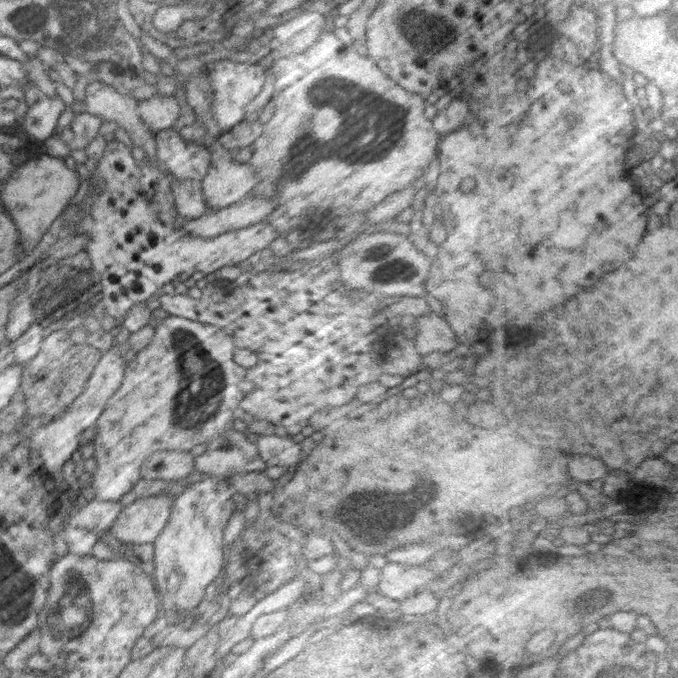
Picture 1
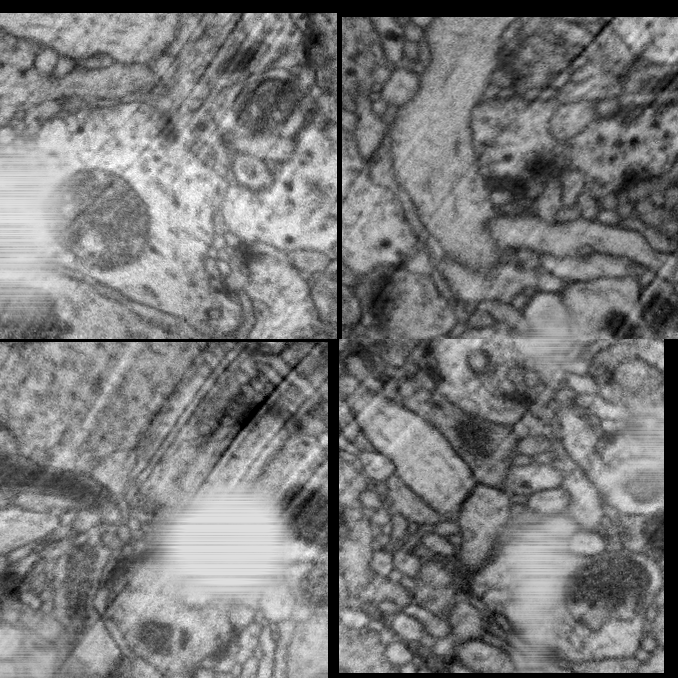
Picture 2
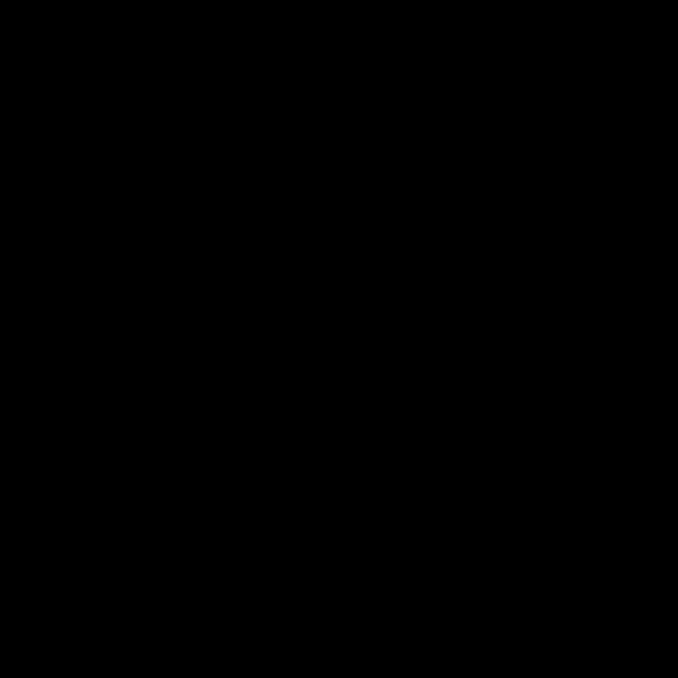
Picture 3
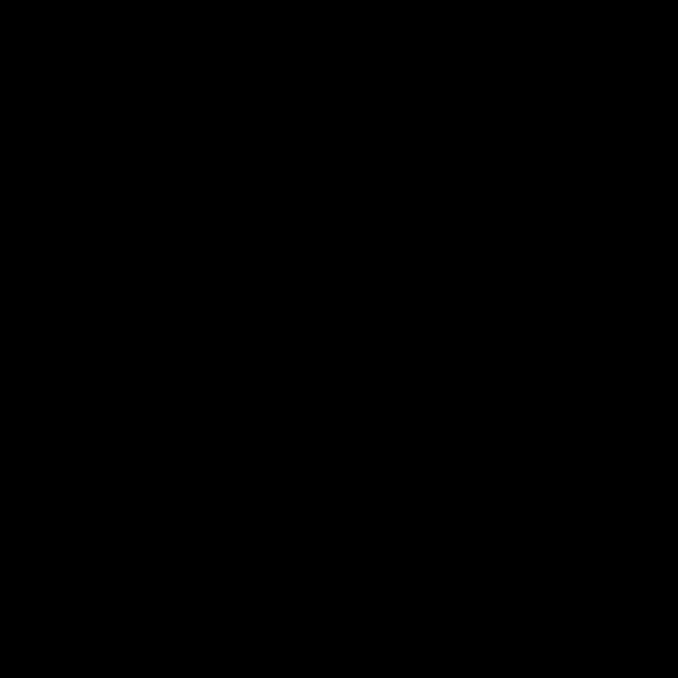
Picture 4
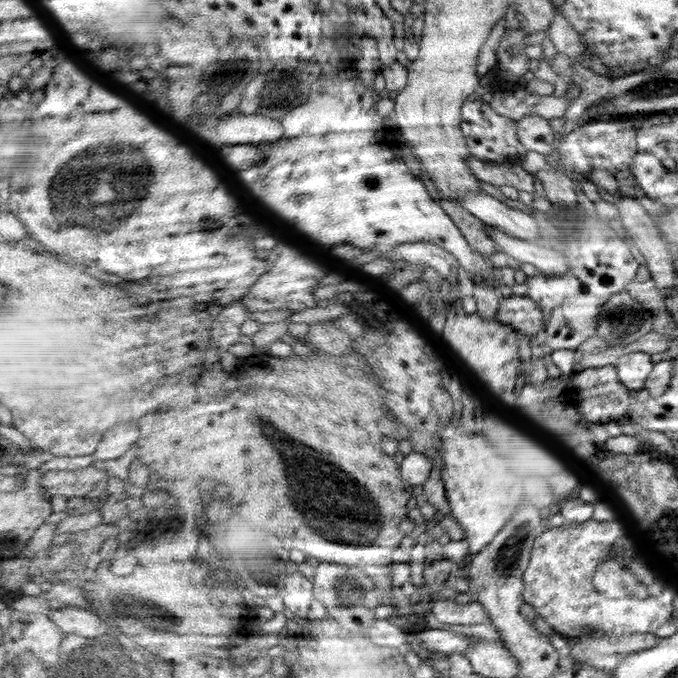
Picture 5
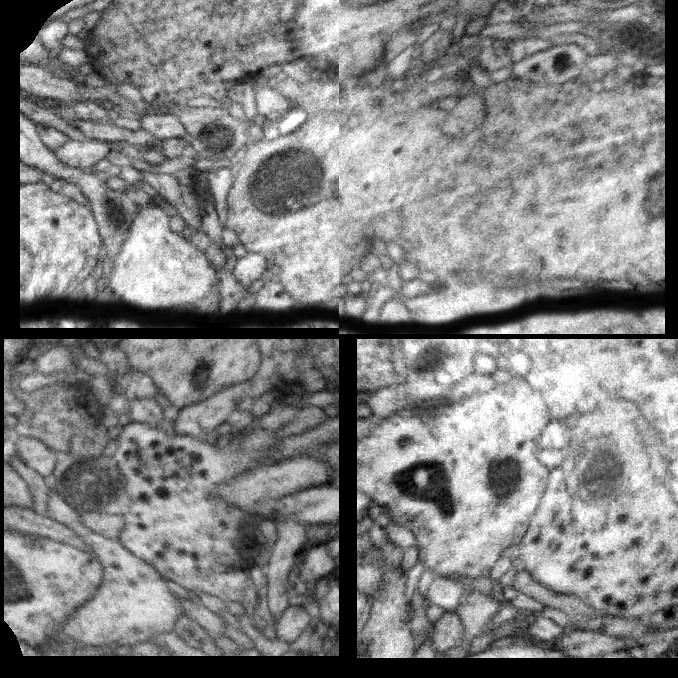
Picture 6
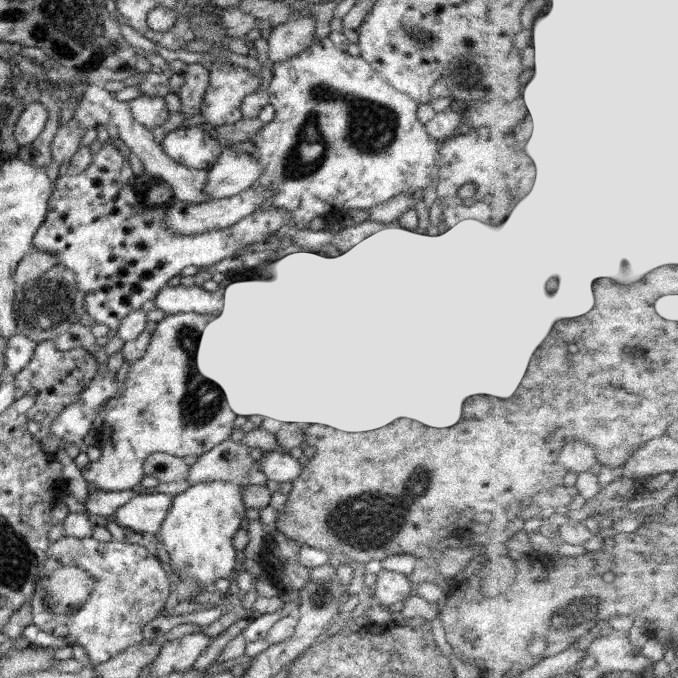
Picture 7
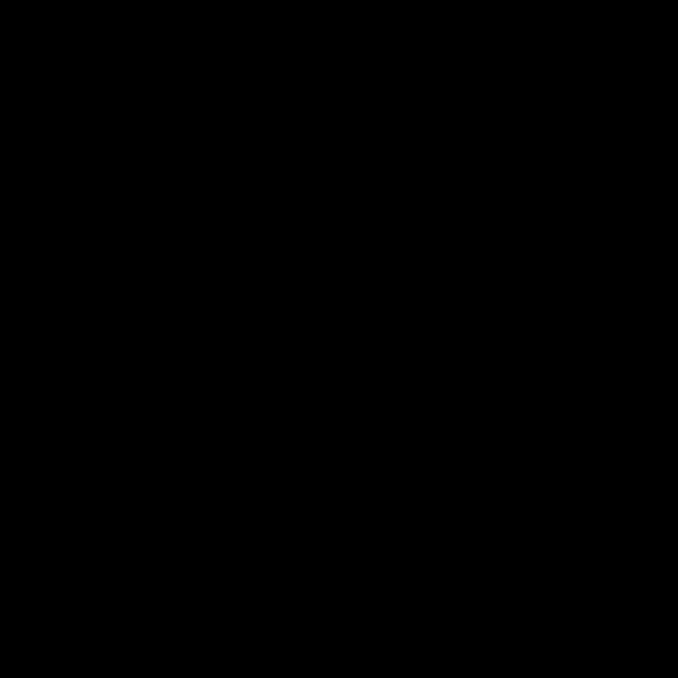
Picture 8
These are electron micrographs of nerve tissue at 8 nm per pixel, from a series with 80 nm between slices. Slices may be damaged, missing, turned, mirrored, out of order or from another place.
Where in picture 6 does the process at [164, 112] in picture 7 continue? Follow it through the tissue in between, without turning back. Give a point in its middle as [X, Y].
[292, 622]

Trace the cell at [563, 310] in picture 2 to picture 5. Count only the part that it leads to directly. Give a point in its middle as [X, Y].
[523, 315]

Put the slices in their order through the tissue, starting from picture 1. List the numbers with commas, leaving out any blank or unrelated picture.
1, 7, 6, 5, 2

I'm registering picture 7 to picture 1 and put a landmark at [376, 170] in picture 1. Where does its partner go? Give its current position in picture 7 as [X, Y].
[380, 167]

